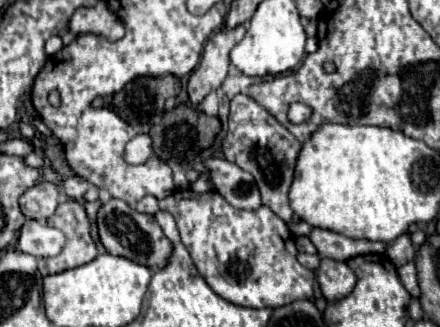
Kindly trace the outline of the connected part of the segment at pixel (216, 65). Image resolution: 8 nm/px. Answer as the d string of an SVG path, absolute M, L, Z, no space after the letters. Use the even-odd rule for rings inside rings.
M240 24L232 30L220 30L208 38L202 50L200 64L192 70L188 80L188 96L194 106L224 82L230 64L230 50L244 38L244 34L246 26Z

